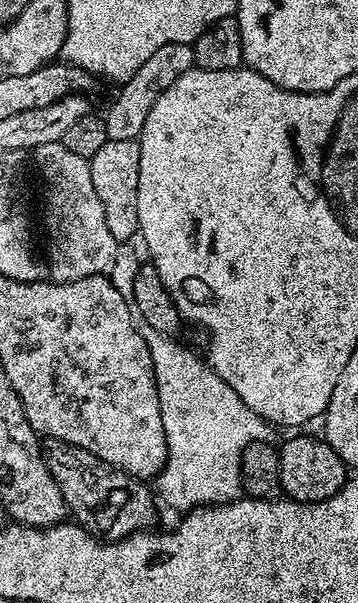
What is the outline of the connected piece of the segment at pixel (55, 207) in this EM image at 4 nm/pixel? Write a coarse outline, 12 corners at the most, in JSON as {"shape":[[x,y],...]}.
{"shape":[[33,150],[50,280],[110,274],[117,243],[90,160]]}

